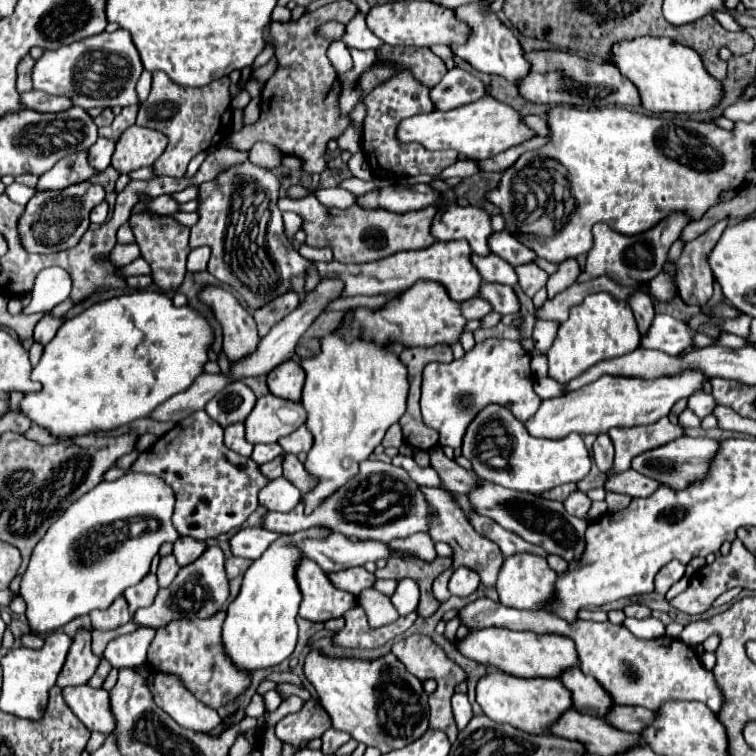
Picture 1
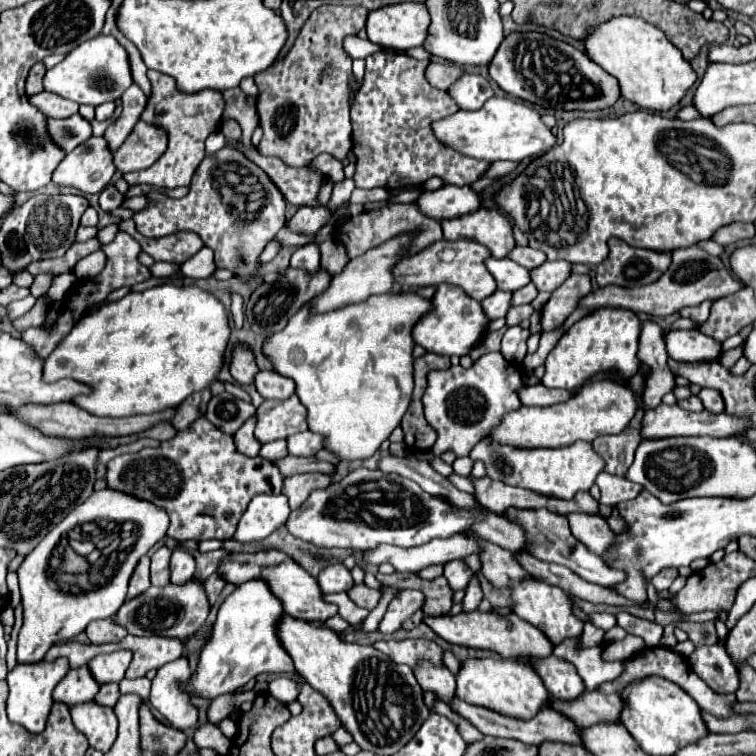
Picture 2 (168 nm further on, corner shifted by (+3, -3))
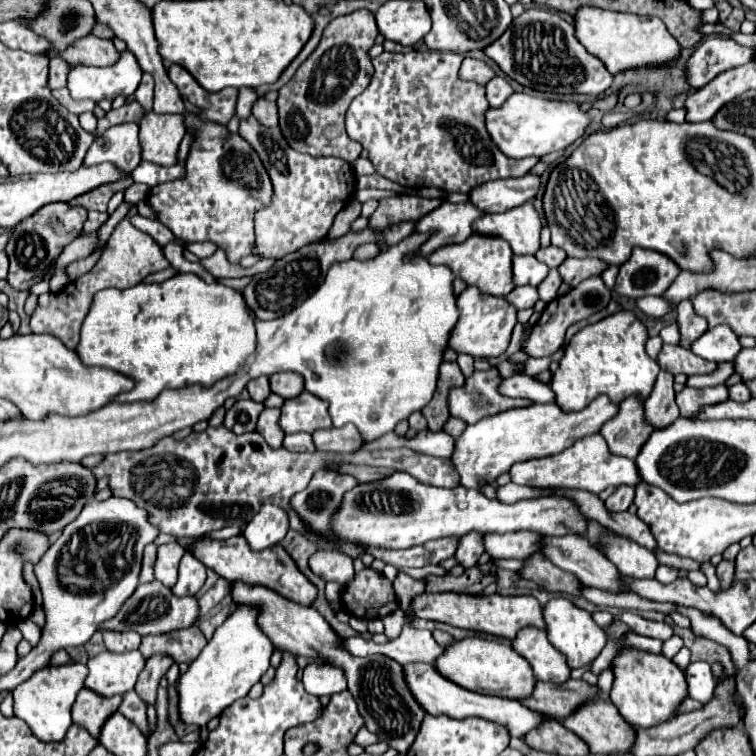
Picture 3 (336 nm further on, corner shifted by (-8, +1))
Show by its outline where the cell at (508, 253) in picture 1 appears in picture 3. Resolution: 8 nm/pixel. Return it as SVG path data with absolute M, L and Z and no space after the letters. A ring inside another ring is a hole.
M547 246L547 248L541 248L541 250L535 254L535 258L537 258L539 262L545 262L549 268L557 268L557 266L563 264L563 260L567 258L567 254L565 254L565 250L561 250L561 248Z

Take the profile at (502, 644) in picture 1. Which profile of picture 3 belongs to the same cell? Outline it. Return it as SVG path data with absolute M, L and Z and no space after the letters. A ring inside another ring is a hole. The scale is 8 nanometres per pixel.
M423 592L411 600L411 610L417 618L445 622L457 628L467 628L475 632L485 632L493 636L501 636L513 640L515 634L525 626L537 626L545 630L543 622L543 606L533 596L501 596L501 594L457 594L457 592L439 592L429 594Z

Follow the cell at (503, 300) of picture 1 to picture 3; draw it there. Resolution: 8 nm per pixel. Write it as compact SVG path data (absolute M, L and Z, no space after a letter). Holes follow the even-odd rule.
M557 268L549 270L549 276L539 284L539 298L543 302L551 302L555 296L557 296L557 290L561 286L561 274L557 272Z

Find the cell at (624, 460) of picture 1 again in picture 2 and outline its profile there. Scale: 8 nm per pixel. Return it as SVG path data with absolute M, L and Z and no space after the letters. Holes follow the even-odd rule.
M660 404L656 408L644 410L644 418L640 422L640 438L642 440L662 440L662 438L674 438L674 436L716 436L716 438L724 438L724 436L738 436L748 426L752 426L752 424L742 420L742 418L728 416L724 412L722 414L710 414L706 410L686 412L678 406Z

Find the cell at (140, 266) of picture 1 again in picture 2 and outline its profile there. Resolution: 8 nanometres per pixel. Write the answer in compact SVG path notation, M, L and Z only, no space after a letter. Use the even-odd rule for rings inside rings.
M160 262L160 264L150 266L150 274L152 274L154 278L170 278L170 276L176 274L176 272L178 272L178 266L166 264L166 262Z

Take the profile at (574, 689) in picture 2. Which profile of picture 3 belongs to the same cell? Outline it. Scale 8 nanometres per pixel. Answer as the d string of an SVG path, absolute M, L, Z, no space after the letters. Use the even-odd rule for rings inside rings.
M535 626L519 630L519 636L515 636L511 642L511 648L527 658L537 680L555 684L569 680L571 670L567 666L567 660L559 650L551 646L545 630L535 630Z

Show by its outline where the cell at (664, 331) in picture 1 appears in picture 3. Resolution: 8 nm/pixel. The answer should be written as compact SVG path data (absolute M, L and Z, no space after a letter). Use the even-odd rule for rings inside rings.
M715 326L693 342L691 352L705 360L731 362L741 352L741 344L737 334L729 326Z

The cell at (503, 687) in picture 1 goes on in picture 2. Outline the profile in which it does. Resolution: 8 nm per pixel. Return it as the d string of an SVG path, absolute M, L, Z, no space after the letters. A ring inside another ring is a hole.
M486 658L486 660L466 660L456 678L456 696L468 704L484 706L496 710L498 714L510 718L534 718L542 708L552 704L552 694L544 688L542 678L532 666L516 660L504 658Z

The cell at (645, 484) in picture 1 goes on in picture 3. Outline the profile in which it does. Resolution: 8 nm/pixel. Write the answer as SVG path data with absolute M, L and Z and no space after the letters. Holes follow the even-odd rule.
M619 486L615 490L615 494L611 494L605 500L607 510L611 510L611 512L623 512L623 510L627 510L631 506L631 502L633 502L633 494L635 494L633 486Z

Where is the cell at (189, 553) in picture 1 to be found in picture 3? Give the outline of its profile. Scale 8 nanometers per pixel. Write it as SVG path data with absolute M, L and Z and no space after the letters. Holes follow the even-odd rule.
M185 554L179 566L179 580L177 584L171 588L171 592L175 596L195 596L207 578L207 568L205 564L201 564L193 554Z

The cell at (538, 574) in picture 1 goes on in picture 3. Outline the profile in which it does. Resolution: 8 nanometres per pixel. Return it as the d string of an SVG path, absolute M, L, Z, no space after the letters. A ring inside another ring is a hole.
M555 598L555 600L551 600L545 606L543 616L545 616L545 624L547 624L549 642L567 658L571 670L589 666L599 656L599 652L603 650L603 646L607 642L607 636L605 636L603 628L593 622L591 614L585 612L585 610L581 610L581 608L577 608L577 606L573 606L567 598Z

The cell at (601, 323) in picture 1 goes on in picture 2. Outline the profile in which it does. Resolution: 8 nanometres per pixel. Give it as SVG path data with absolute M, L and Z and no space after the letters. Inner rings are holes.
M598 308L592 314L578 320L558 340L558 344L546 358L546 374L542 376L542 384L546 388L564 388L578 392L586 378L608 368L616 368L620 374L630 378L638 366L638 336L640 320L636 314L632 314L632 310Z

